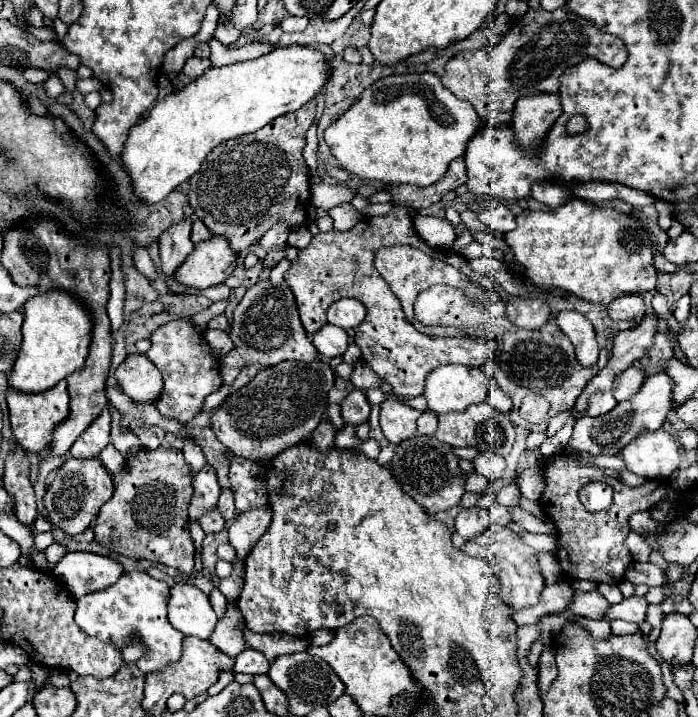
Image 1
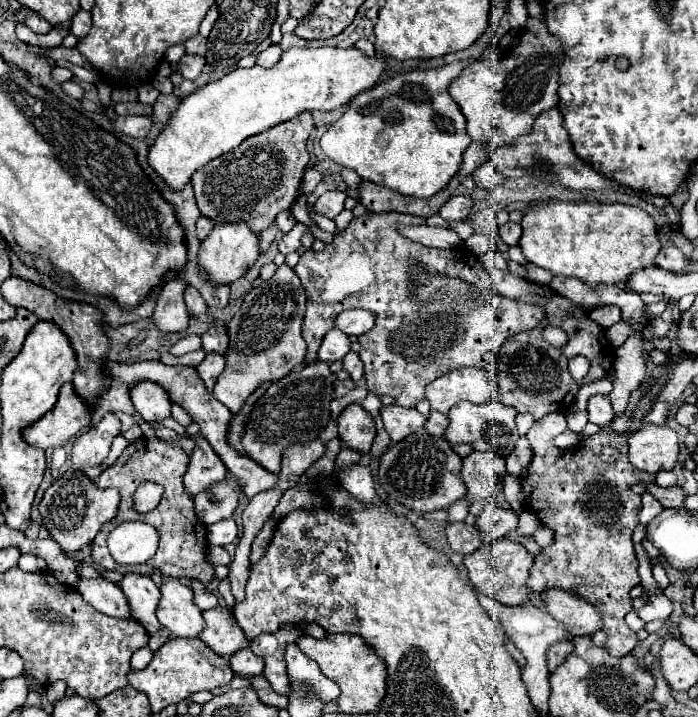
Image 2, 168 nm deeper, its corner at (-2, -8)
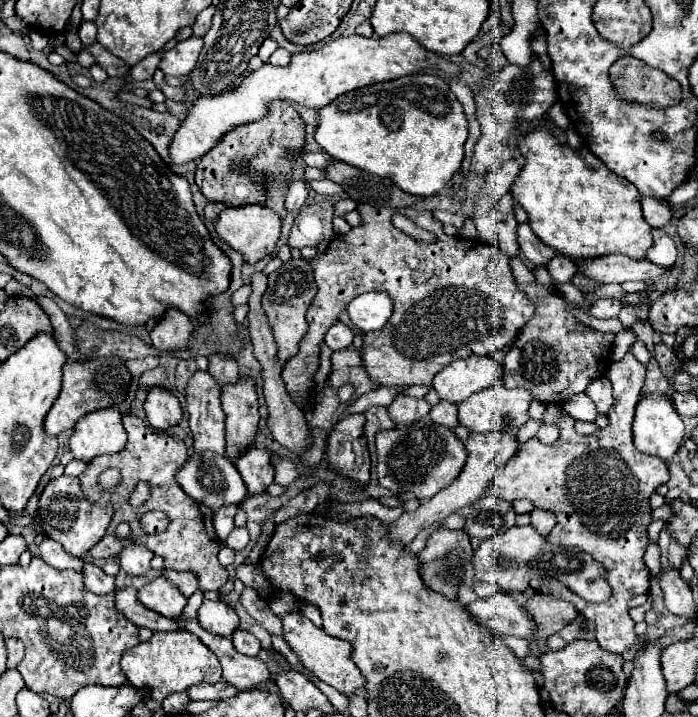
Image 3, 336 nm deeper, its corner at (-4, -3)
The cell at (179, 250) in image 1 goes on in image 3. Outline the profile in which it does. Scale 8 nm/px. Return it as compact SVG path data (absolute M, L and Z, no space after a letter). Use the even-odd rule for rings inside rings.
M171 307L159 317L155 329L151 331L151 341L157 349L181 349L187 345L195 323L183 311Z

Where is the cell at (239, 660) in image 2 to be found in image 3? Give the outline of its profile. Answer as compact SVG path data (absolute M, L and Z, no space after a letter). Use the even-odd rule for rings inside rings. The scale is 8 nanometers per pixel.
M237 629L235 633L233 633L233 645L235 645L235 649L241 653L241 655L249 655L249 657L257 657L259 655L259 651L261 651L261 647L259 647L259 641L251 635L251 633L247 633L247 631L241 631L241 629Z

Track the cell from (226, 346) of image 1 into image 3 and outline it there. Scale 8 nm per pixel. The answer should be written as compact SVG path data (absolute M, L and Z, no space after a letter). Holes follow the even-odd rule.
M197 371L187 383L187 411L195 453L213 451L221 457L225 455L225 413L221 409L219 389L209 371Z

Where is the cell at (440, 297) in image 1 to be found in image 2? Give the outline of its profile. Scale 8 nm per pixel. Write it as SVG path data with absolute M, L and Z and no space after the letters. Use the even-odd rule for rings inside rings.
M367 212L359 218L353 218L349 226L335 234L335 240L327 244L321 252L307 250L299 264L295 266L297 276L303 282L303 288L307 290L307 312L303 320L303 338L307 342L307 356L305 362L317 360L317 350L321 346L323 336L329 332L329 328L335 326L337 312L345 308L367 308L375 312L375 326L367 333L358 337L361 346L359 357L363 362L365 380L369 392L383 396L389 394L395 398L395 404L405 408L415 408L419 400L425 398L425 386L433 382L435 378L443 376L445 372L451 372L455 368L465 366L477 366L485 368L491 364L503 342L521 332L521 330L533 330L543 318L525 318L529 314L529 304L523 304L501 296L497 288L491 282L489 270L483 266L483 262L473 256L469 250L461 248L461 258L457 258L455 250L441 250L441 248L429 248L421 246L417 242L407 240L399 234L399 226L409 224L423 224L425 218L409 216L409 214L373 214ZM417 266L423 266L423 272L427 274L445 274L447 278L461 278L463 282L469 282L471 286L477 286L477 294L481 294L481 302L441 302L439 298L433 298L429 302L413 302L413 272Z

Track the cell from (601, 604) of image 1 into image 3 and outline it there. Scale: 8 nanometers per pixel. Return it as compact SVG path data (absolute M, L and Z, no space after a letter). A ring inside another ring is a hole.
M535 593L525 607L531 613L533 621L537 623L537 637L535 637L537 643L545 643L549 635L561 631L579 615L569 601L561 601L545 593Z

